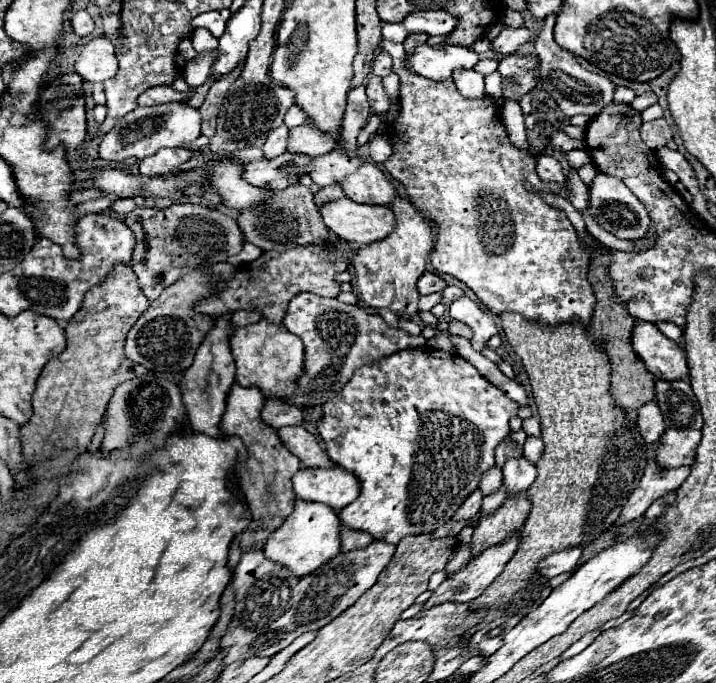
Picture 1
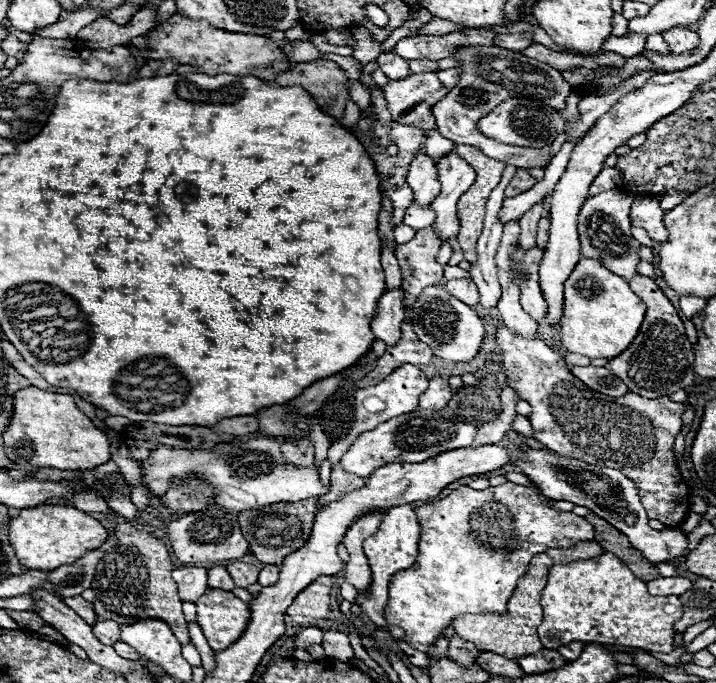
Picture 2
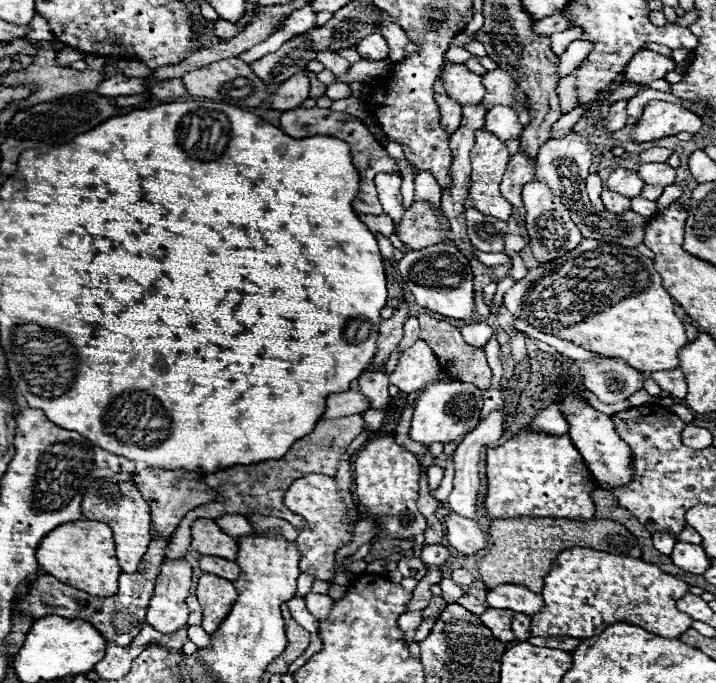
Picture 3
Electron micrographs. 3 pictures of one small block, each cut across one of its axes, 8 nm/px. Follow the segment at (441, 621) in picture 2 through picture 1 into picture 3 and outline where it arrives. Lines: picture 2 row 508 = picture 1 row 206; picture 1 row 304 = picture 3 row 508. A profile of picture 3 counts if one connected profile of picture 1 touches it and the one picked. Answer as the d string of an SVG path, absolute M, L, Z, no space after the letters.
M528 426L520 428L508 442L496 448L488 448L486 458L488 516L532 516L532 518L570 518L588 520L594 518L594 504L590 494L598 488L596 480L588 472L582 456L576 452L568 434L544 436L544 432L532 432Z

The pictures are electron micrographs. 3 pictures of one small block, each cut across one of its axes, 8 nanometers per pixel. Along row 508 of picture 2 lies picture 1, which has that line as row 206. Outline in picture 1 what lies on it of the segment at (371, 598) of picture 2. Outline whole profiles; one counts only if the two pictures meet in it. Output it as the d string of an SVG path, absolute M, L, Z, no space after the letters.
M396 196L390 206L396 214L396 228L384 240L358 248L352 258L356 286L368 308L390 308L394 314L416 314L420 298L416 282L426 272L426 258L432 252L434 236L430 224L418 214L408 198Z

